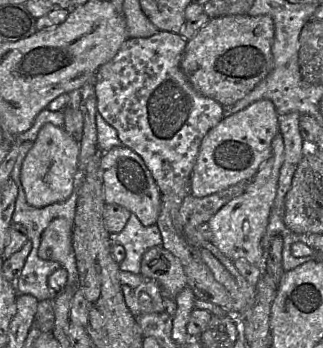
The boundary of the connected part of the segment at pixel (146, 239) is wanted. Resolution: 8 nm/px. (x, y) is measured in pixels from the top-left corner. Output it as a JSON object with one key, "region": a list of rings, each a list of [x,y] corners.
{"region":[[[133,213],[123,230],[111,235],[111,239],[126,251],[125,258],[119,263],[120,270],[134,274],[140,273],[143,254],[149,248],[163,244],[159,227],[156,224],[144,226]]]}

